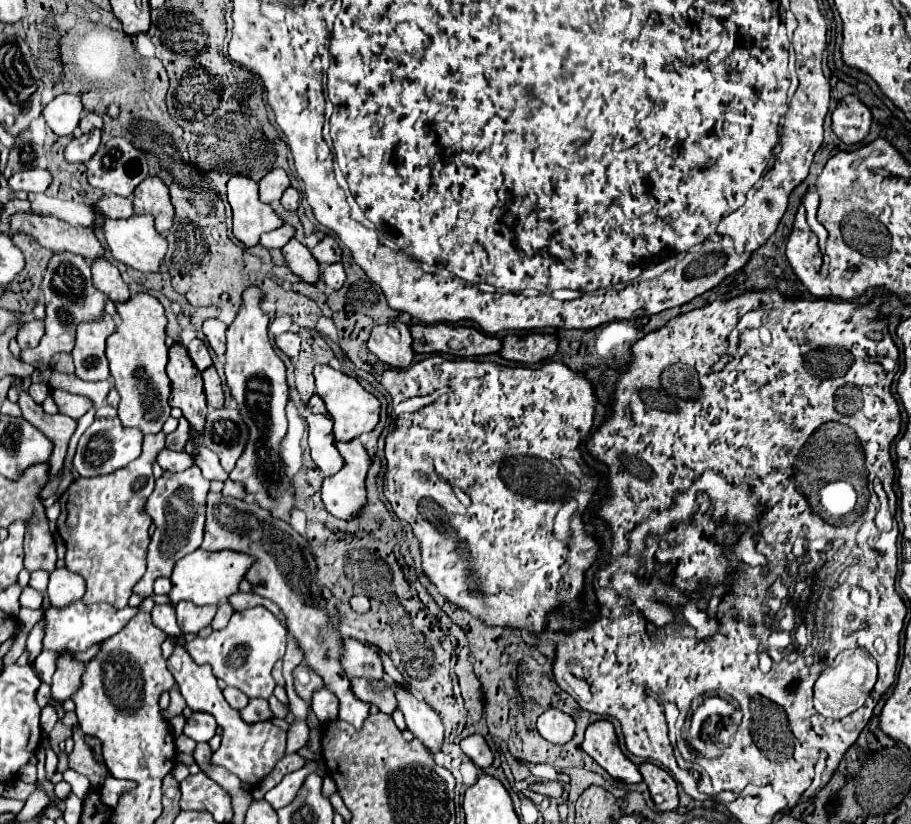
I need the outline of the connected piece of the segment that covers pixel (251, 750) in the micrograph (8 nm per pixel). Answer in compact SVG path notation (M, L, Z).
M176 647L172 657L166 659L166 665L168 665L168 671L172 673L182 697L186 699L188 707L192 711L210 713L216 719L218 727L222 727L222 747L212 755L212 763L226 767L230 773L238 775L250 787L258 787L260 781L272 771L276 761L280 757L284 757L286 731L270 721L252 723L252 725L244 723L240 713L226 703L222 691L216 685L216 677L212 673L212 667L210 665L196 665L184 649Z

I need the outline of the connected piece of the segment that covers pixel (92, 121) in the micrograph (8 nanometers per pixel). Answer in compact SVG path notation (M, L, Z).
M86 113L80 121L80 131L88 133L92 129L102 129L102 117L96 115L96 113Z

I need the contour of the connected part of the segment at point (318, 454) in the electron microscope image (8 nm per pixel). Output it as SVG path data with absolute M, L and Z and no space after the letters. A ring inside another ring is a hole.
M308 415L308 445L312 451L314 463L320 467L320 471L326 477L336 475L344 467L344 457L340 457L336 445L334 445L334 431L332 431L332 419L326 415Z

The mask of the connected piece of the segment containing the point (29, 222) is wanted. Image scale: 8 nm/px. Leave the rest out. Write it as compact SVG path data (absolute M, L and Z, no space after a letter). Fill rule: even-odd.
M30 211L28 213L14 213L8 233L28 233L42 247L50 249L52 253L76 253L76 255L82 255L84 259L90 259L90 261L94 261L96 257L104 257L104 247L100 245L100 241L96 239L92 229L74 227L70 223L64 223L64 221L60 221L56 217L48 217L48 215L36 215Z

